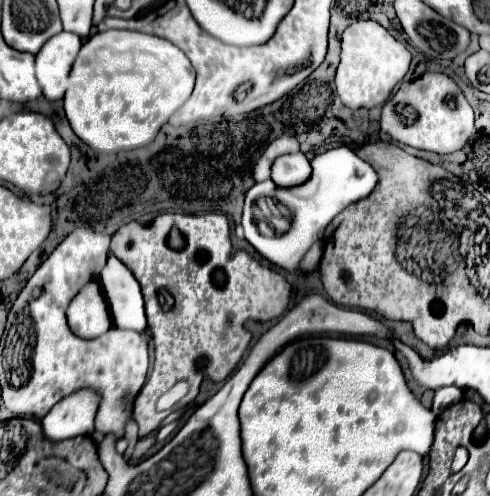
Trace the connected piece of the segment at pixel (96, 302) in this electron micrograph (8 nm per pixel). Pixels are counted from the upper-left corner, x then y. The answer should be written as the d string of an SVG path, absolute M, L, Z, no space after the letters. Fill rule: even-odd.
M88 282L68 304L66 310L70 330L80 338L96 338L110 328L108 306L102 298L100 284Z

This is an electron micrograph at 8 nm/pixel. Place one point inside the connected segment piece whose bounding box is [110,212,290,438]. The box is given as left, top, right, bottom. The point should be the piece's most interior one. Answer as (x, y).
(197, 325)

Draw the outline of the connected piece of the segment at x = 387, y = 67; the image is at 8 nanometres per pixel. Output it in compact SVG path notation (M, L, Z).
M356 18L342 34L342 54L336 70L336 90L342 104L352 110L382 104L408 72L410 60L412 56L406 46L400 44L384 26L374 20Z

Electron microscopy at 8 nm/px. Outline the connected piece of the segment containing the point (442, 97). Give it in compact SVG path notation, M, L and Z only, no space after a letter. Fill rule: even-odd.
M424 72L412 82L402 82L396 94L386 100L380 126L382 132L390 134L396 142L436 154L452 154L468 142L470 134L474 134L474 112L452 78L446 74Z

